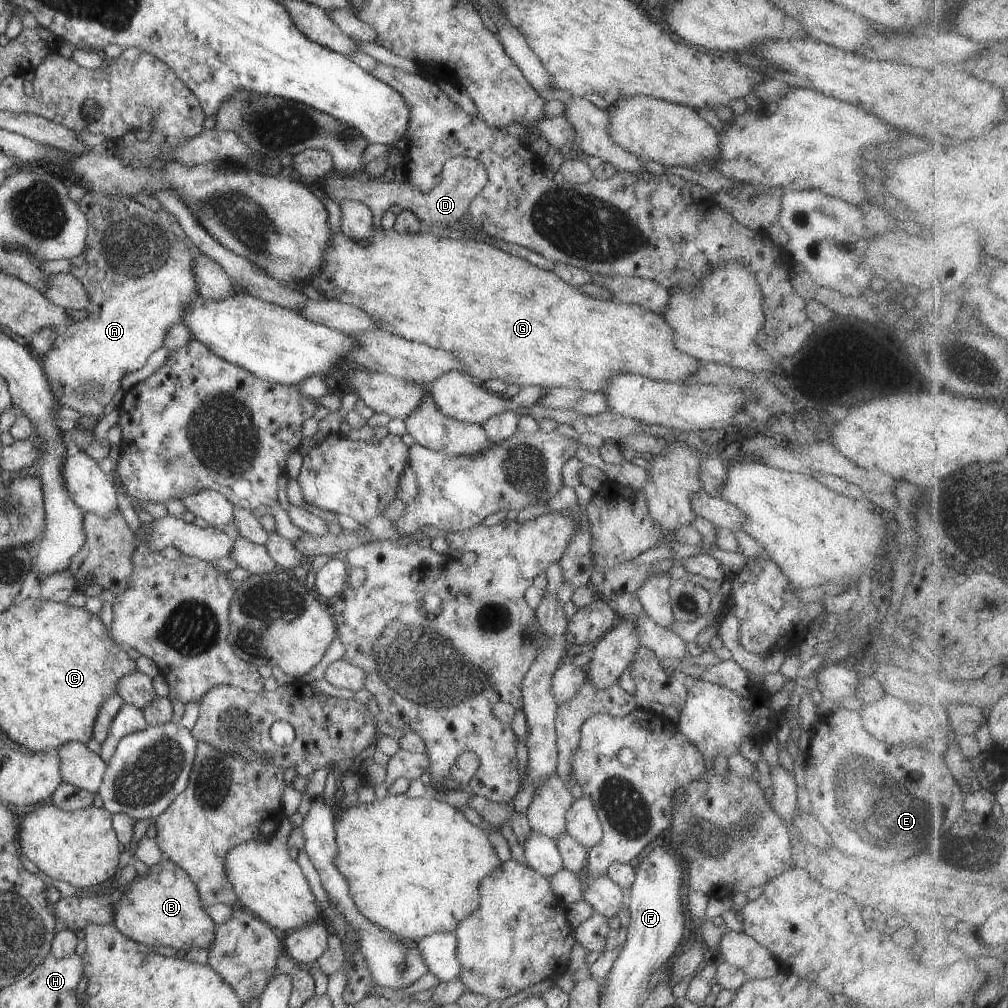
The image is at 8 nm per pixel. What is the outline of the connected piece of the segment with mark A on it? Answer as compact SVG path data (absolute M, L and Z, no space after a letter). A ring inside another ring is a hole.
M89 190L77 200L76 205L85 215L87 232L82 251L69 259L69 274L84 286L88 296L87 316L61 330L53 339L51 348L43 354L40 367L49 381L54 399L61 407L100 419L103 406L121 386L121 378L139 370L149 355L162 346L166 330L182 322L190 300L197 295L191 268L192 260L201 252L168 211L152 212L129 197L107 198Z

